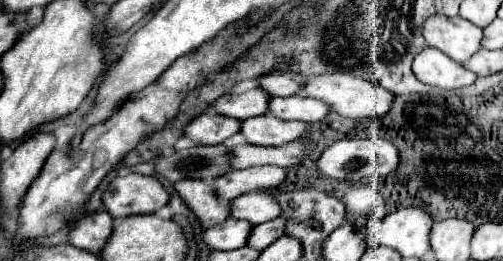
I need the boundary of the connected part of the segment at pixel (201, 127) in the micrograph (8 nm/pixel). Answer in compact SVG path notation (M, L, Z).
M203 113L183 129L183 135L199 145L221 145L225 139L239 131L239 125L241 123L237 119L217 113Z

